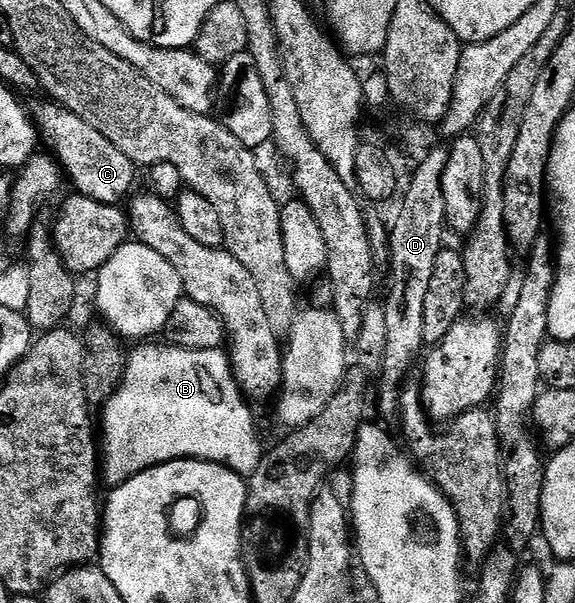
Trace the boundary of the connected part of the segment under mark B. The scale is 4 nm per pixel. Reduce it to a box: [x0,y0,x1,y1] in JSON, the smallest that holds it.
[102,343,262,486]

